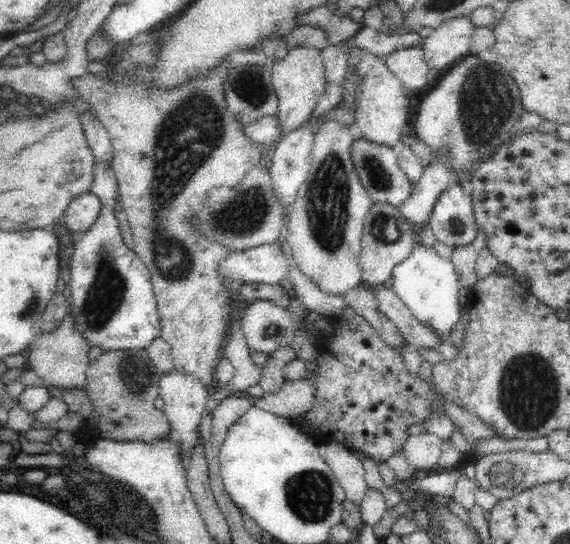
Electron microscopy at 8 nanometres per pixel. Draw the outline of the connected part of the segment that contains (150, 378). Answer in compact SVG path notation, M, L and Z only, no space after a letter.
M146 349L105 351L88 365L85 388L96 412L96 431L101 437L117 441L143 441L169 436L170 423L163 412L153 406L160 396L160 372Z

